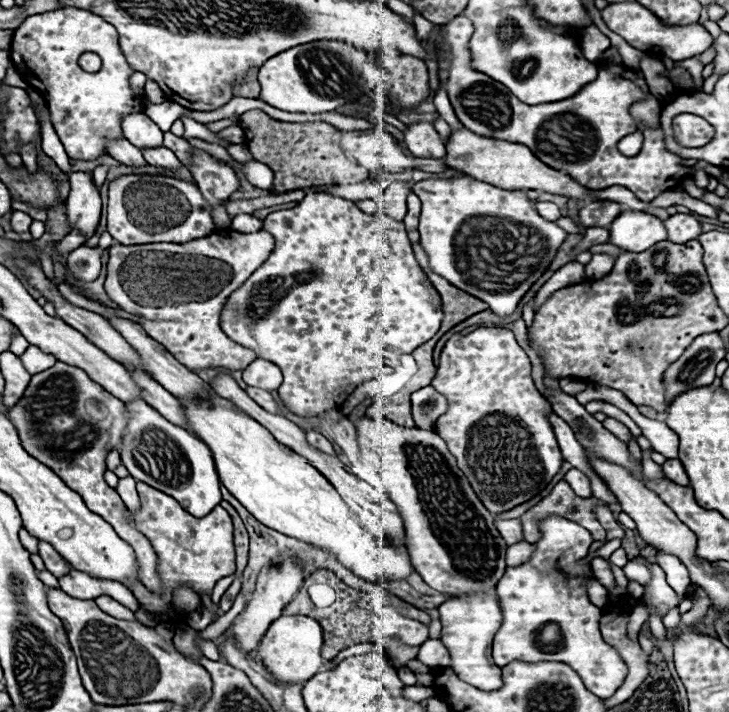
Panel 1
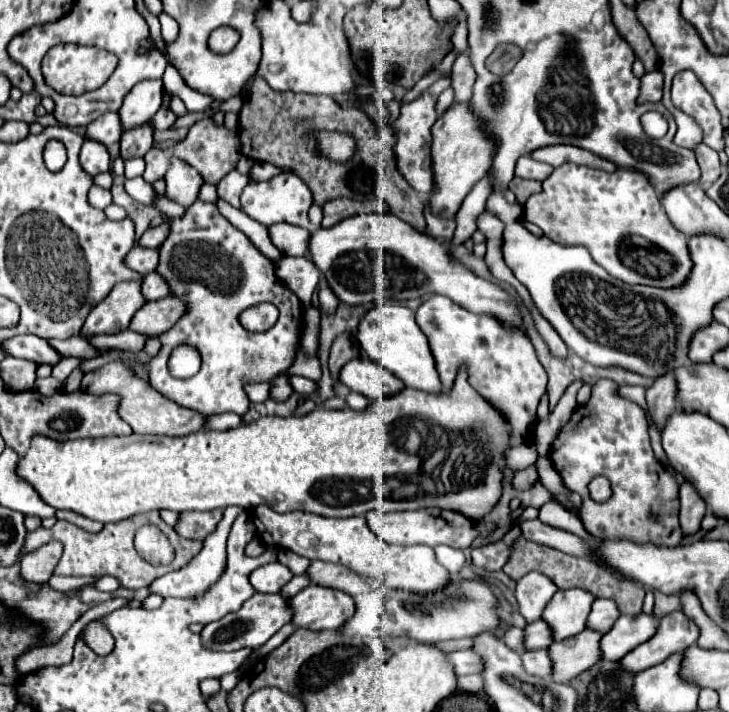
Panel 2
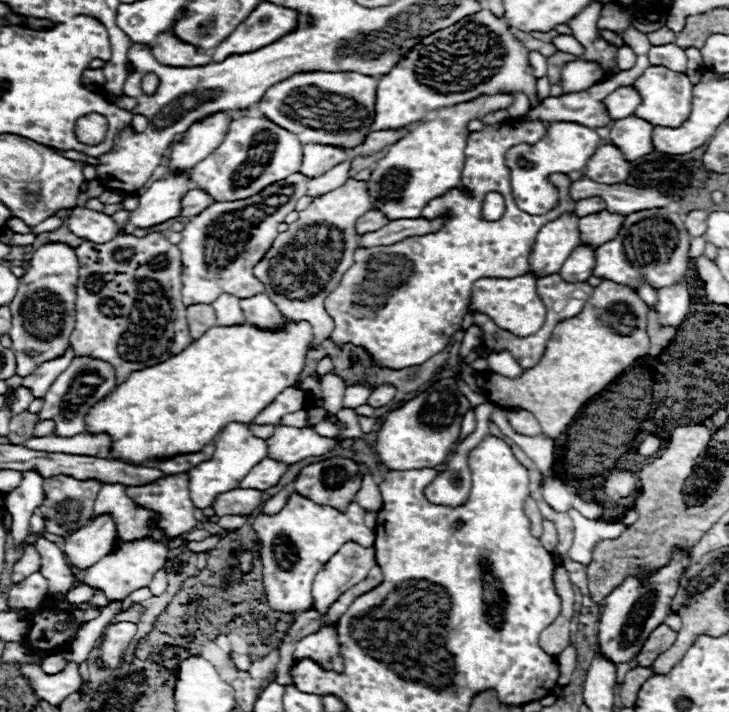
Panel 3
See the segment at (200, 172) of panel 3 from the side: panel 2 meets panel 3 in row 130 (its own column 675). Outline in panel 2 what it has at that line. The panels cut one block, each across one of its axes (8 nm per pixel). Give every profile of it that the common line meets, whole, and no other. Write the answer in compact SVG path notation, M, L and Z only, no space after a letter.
M564 164L542 182L542 192L526 200L524 218L542 228L542 232L558 244L586 246L596 264L600 264L610 276L624 280L626 284L676 288L678 284L686 282L686 276L690 276L692 260L686 248L686 236L670 224L660 204L660 198L644 172L640 174L638 170L624 168L616 168L614 172L602 172L588 166Z

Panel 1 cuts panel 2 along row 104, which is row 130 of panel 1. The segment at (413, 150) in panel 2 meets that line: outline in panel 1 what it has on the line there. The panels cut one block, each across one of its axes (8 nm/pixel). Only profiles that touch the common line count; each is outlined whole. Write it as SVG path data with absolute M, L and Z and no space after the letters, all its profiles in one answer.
M430 122L408 124L404 130L404 144L414 156L422 156L422 158L444 158L446 156L444 142Z

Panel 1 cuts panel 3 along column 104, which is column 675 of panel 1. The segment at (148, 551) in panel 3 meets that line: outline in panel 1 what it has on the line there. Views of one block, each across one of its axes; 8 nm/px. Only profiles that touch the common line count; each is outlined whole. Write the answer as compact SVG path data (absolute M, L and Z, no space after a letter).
M656 550L656 562L666 570L668 584L674 588L678 600L684 600L686 590L690 586L690 576L688 576L686 566L676 556L672 556L668 552L662 552L662 550Z

